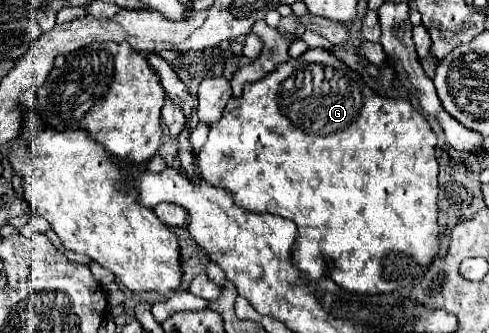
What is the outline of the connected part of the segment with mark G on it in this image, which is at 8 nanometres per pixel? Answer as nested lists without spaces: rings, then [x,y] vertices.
[[[313,48],[307,50],[301,58],[289,60],[279,64],[273,72],[269,72],[265,78],[245,84],[241,96],[231,96],[227,100],[227,106],[223,108],[221,120],[211,124],[209,138],[201,146],[197,154],[197,162],[201,168],[201,178],[217,188],[225,188],[231,192],[233,200],[237,206],[251,210],[255,214],[277,214],[287,220],[293,220],[297,224],[298,235],[295,246],[293,246],[293,265],[301,270],[307,278],[307,282],[313,282],[323,277],[327,270],[327,259],[335,262],[335,282],[343,286],[345,290],[351,290],[355,294],[385,294],[385,292],[411,292],[413,282],[425,272],[425,268],[431,264],[431,260],[437,256],[439,244],[441,244],[441,234],[437,226],[437,194],[439,194],[439,184],[437,184],[437,156],[435,156],[435,146],[437,146],[437,136],[433,134],[429,122],[407,102],[405,98],[387,98],[375,94],[363,78],[343,64],[339,58],[335,58],[333,52],[323,50],[323,48]]]

